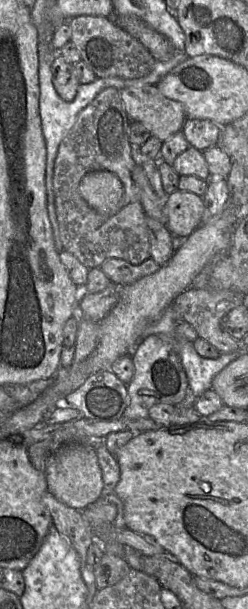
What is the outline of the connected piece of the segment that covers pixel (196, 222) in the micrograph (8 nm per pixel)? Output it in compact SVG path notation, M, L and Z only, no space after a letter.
M176 190L165 198L165 223L180 238L189 237L204 220L204 200L190 191Z

